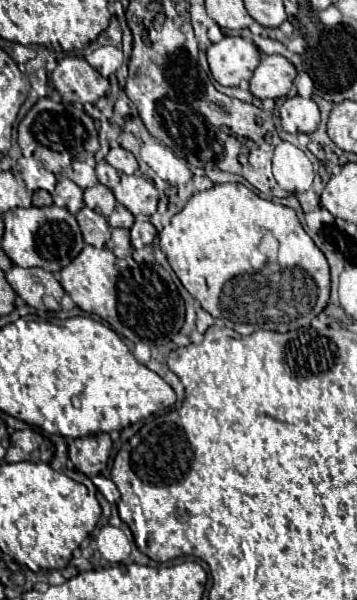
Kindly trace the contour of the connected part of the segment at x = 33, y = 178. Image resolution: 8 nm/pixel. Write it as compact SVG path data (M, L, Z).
M21 157L18 160L18 168L31 192L44 189L52 194L55 191L57 180L54 174L39 166L33 158Z

